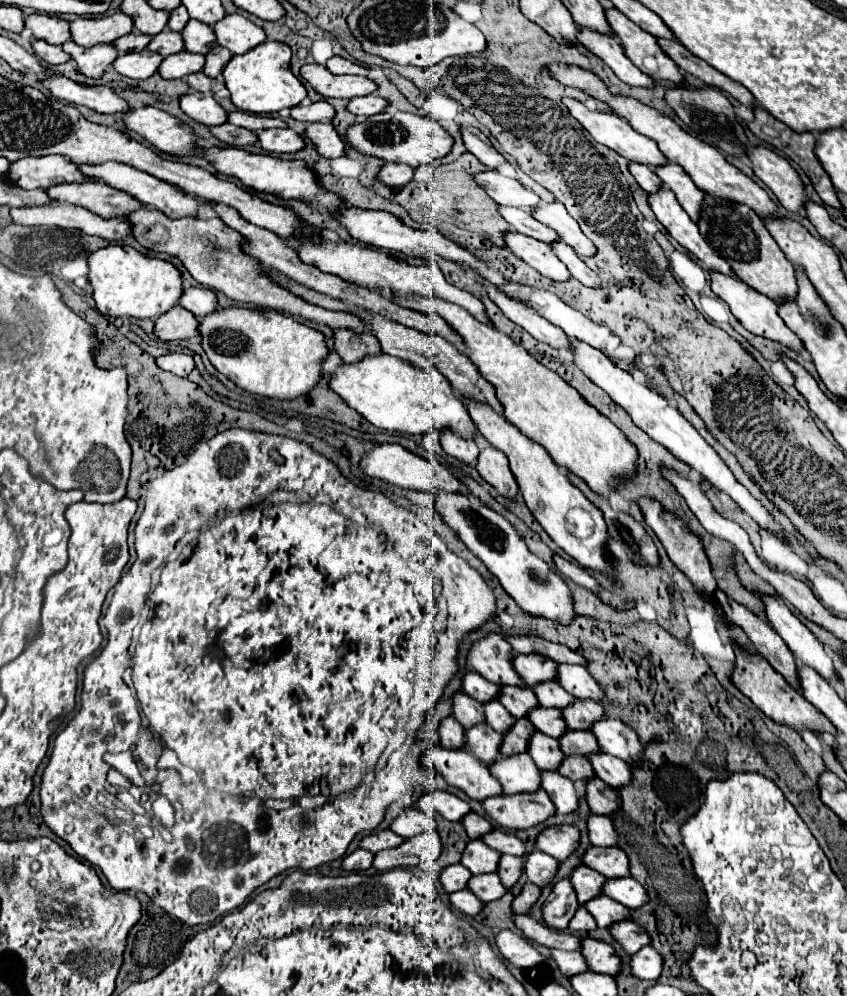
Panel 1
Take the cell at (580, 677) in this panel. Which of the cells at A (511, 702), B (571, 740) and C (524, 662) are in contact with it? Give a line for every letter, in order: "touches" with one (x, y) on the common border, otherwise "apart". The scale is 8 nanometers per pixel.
A: apart
B: apart
C: touches (554, 671)

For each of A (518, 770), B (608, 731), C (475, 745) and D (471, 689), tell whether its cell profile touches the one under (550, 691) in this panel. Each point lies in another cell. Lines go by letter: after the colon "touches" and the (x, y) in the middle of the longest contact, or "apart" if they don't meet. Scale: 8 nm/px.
A: apart
B: apart
C: apart
D: apart

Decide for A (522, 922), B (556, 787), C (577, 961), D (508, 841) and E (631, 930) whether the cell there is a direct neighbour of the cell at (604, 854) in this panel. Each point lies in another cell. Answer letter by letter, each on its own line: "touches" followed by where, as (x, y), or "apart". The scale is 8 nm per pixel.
A: apart
B: apart
C: apart
D: apart
E: apart

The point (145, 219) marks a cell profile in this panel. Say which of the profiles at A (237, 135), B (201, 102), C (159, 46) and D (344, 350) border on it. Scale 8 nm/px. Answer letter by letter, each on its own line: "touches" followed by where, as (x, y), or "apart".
A: apart
B: apart
C: apart
D: touches (351, 329)

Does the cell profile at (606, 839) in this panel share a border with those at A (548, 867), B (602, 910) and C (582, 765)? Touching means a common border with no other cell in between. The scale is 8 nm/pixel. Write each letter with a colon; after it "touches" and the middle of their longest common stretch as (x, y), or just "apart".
A: apart
B: apart
C: apart

